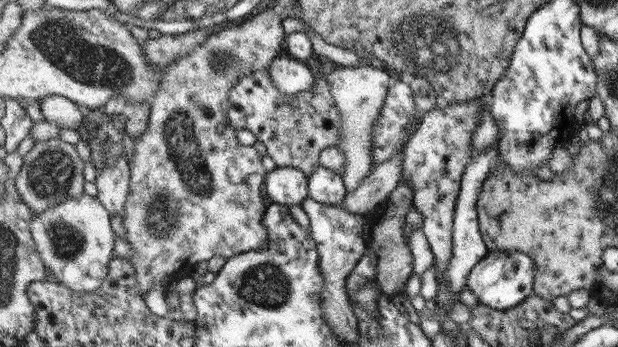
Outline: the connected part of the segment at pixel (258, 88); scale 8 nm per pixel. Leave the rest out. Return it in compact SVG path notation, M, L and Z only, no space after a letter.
M267 68L255 73L240 77L236 84L229 90L228 121L239 129L250 130L257 140L264 143L267 156L274 160L276 167L292 166L309 176L315 166L319 166L322 150L336 147L341 142L341 112L338 110L335 98L331 94L328 82L328 73L313 72L315 83L310 90L299 92L293 97L283 95L274 84L270 71Z

